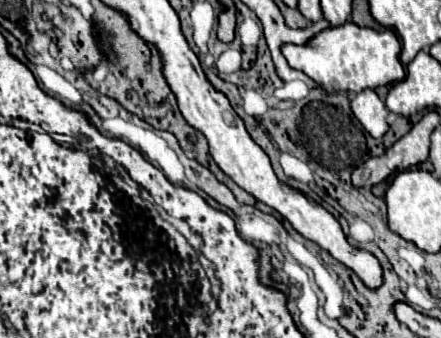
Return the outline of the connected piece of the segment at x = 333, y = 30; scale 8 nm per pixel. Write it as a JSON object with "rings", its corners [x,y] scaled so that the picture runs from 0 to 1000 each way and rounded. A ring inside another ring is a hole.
{"rings":[[[803,65],[748,77],[721,95],[694,130],[639,130],[639,160],[658,201],[689,213],[735,272],[821,272],[830,260],[857,260],[916,231],[916,195],[902,178],[907,124],[889,89],[821,83]]]}

